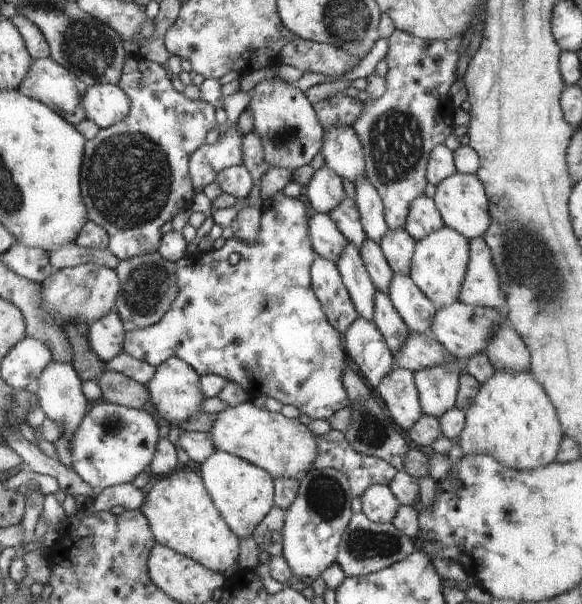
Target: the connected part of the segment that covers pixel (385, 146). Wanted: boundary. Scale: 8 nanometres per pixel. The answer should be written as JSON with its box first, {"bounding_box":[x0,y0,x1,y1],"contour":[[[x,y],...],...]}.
{"bounding_box":[352,31,462,231],"contour":[[[393,31],[387,37],[387,87],[379,99],[370,99],[363,104],[361,115],[352,125],[363,147],[365,176],[381,197],[384,218],[391,231],[405,227],[411,201],[424,194],[430,151],[444,144],[445,139],[454,133],[456,107],[449,91],[457,79],[455,73],[462,38],[455,35],[447,41],[429,41]]]}

